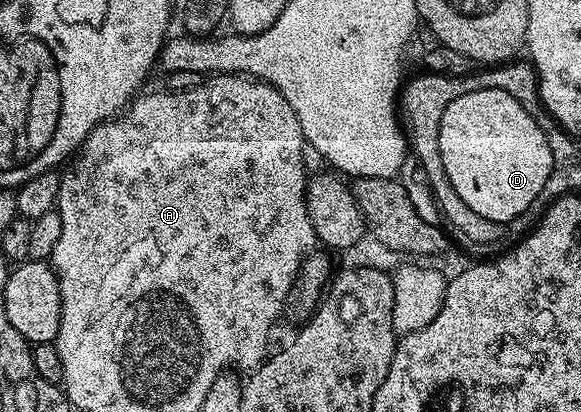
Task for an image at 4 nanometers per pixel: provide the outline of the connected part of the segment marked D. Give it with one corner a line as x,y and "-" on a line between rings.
500,88
456,96
442,113
438,143
444,172
460,199
484,220
503,224
521,219
532,200
540,196
540,188
548,184
554,163
540,124

